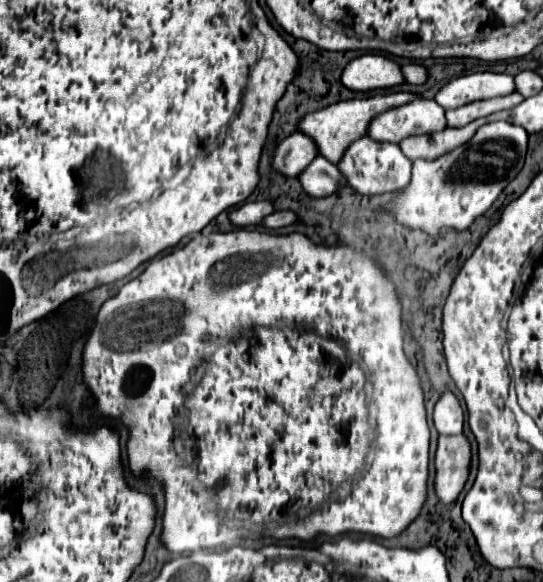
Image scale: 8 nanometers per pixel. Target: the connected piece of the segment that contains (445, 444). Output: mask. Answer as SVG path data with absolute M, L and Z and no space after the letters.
M463 434L439 436L435 454L435 496L441 504L457 500L465 486L471 462L471 446Z

